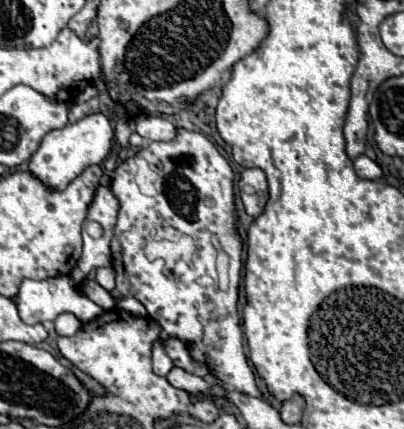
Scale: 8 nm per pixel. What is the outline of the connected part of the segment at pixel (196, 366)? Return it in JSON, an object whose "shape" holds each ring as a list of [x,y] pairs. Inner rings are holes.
{"shape":[[[176,337],[169,338],[165,343],[165,352],[173,360],[174,365],[194,373],[194,375],[208,375],[208,369],[202,363],[196,363],[190,357],[190,351],[186,349],[186,343],[180,343],[180,339]]]}

